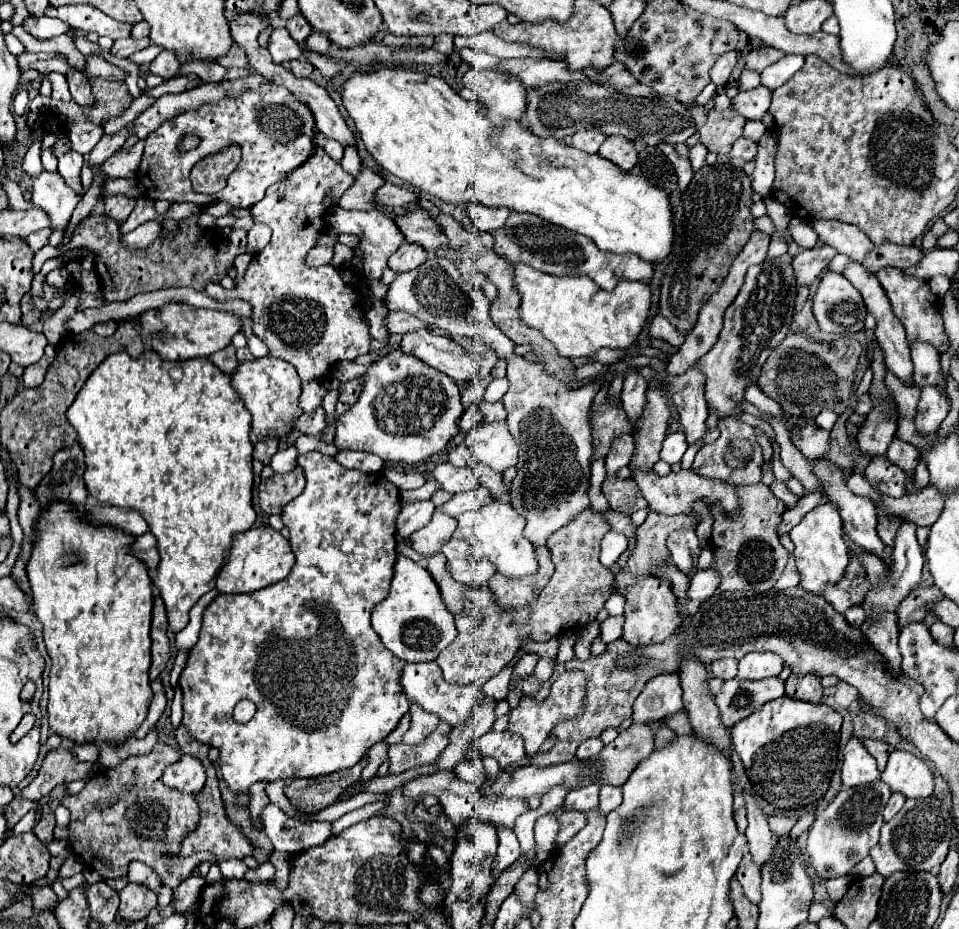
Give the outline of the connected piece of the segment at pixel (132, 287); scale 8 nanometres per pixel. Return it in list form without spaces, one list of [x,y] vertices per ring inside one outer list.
[[[89,215],[79,223],[79,227],[73,233],[73,239],[63,249],[45,245],[39,249],[33,257],[33,269],[41,269],[47,259],[61,257],[65,251],[77,247],[89,247],[95,255],[95,271],[99,275],[103,293],[107,301],[125,301],[131,299],[137,293],[167,289],[167,287],[193,287],[197,291],[203,291],[209,281],[221,281],[225,277],[225,271],[233,267],[233,259],[239,253],[245,253],[245,247],[235,247],[229,243],[229,239],[219,229],[205,229],[201,231],[197,227],[197,217],[189,217],[179,221],[181,231],[177,235],[165,233],[167,241],[155,241],[151,247],[143,251],[133,251],[121,247],[121,233],[119,223],[109,219],[107,215],[95,217]]]

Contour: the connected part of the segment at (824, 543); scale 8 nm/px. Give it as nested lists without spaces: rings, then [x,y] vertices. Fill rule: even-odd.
[[[823,501],[819,507],[809,511],[789,537],[795,543],[793,555],[801,575],[801,587],[805,591],[819,595],[825,583],[837,583],[843,577],[849,563],[849,547],[843,539],[843,521],[839,517],[839,509],[831,501]]]

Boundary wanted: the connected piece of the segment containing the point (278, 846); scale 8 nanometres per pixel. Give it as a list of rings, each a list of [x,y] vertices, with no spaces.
[[[267,805],[263,815],[263,829],[275,851],[299,853],[321,845],[331,837],[331,821],[297,821],[289,819],[277,805]]]

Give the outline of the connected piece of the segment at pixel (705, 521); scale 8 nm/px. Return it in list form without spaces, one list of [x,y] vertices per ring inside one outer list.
[[[695,501],[695,503],[693,503],[693,507],[695,507],[695,511],[697,511],[702,518],[701,523],[697,525],[695,532],[701,547],[705,549],[710,541],[714,519],[710,510],[705,507],[705,504],[702,501]]]

